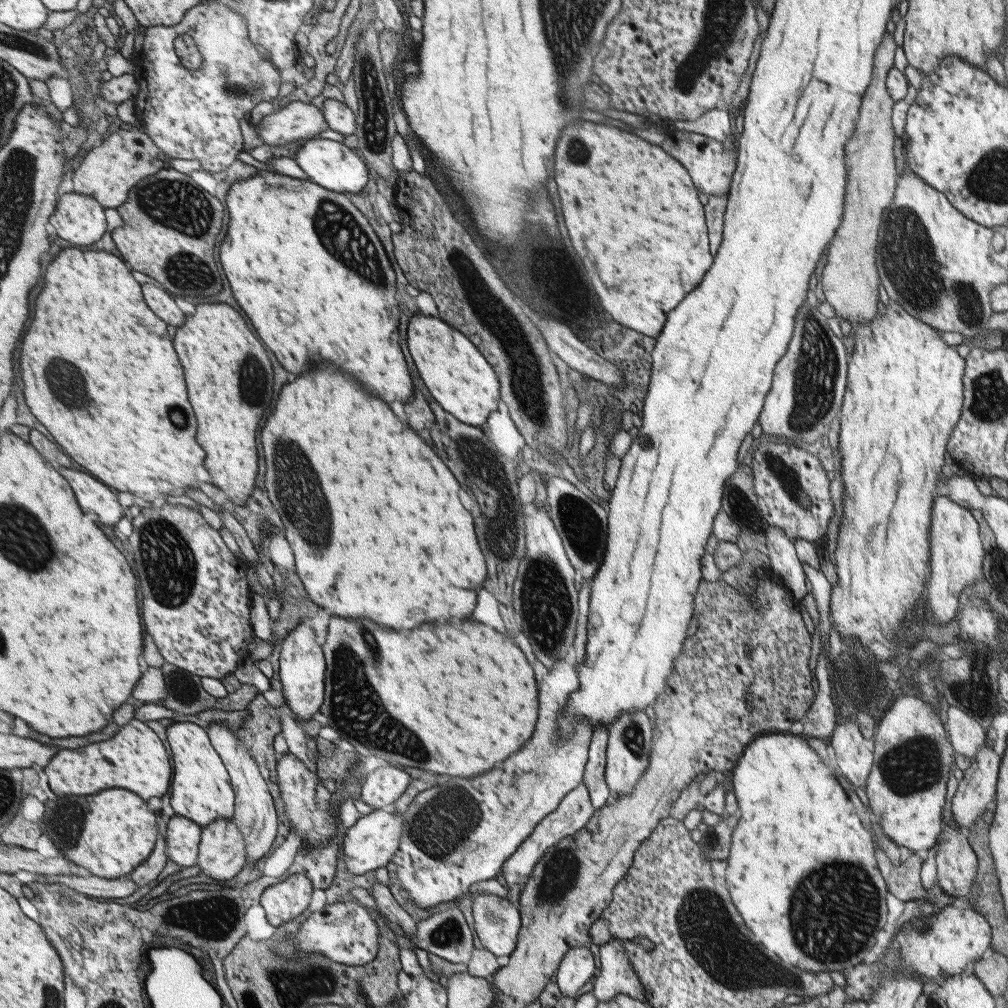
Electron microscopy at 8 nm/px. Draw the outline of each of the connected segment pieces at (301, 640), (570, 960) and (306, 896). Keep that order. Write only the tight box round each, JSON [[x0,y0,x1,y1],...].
[[275,619,327,723],[553,946,595,998],[261,874,315,926]]

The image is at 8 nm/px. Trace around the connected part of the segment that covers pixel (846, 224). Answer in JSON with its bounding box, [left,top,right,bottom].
[821,33,896,326]

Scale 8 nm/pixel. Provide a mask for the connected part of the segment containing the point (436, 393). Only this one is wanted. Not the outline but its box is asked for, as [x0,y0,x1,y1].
[407,314,499,424]

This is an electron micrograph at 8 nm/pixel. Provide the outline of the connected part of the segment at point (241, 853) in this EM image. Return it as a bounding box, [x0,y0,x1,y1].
[197,819,247,880]

